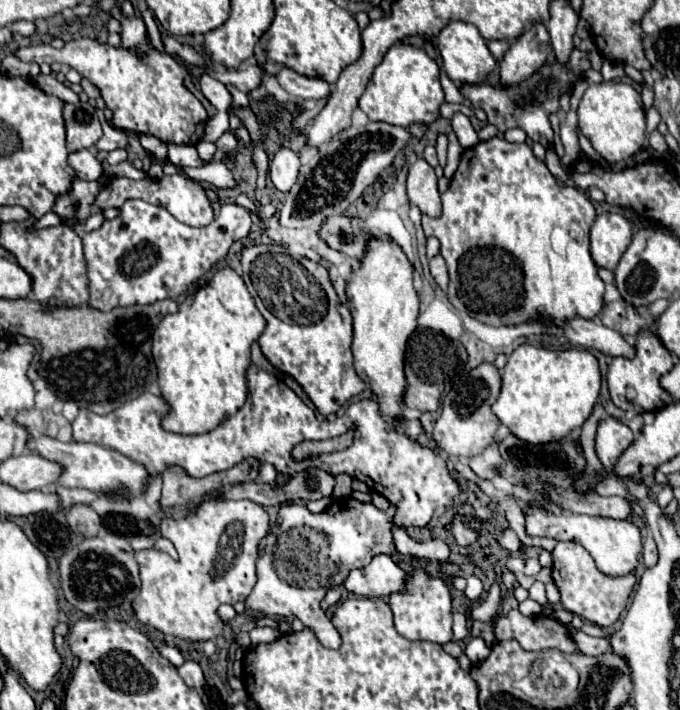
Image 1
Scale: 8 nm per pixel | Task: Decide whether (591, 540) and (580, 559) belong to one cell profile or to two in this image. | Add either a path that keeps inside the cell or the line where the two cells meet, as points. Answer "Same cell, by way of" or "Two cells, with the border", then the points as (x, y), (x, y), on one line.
Two cells, with the border (558, 541), (574, 541), (584, 546), (590, 553), (590, 556), (594, 558), (598, 570), (608, 576), (620, 577), (634, 573)

